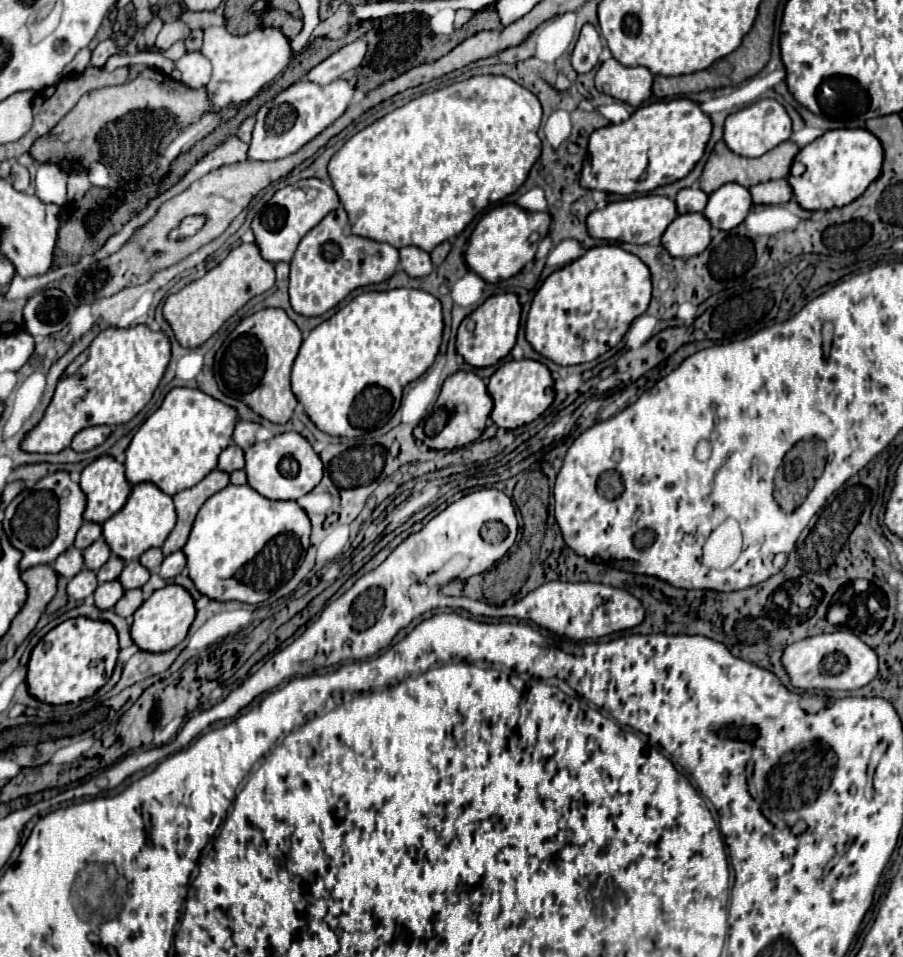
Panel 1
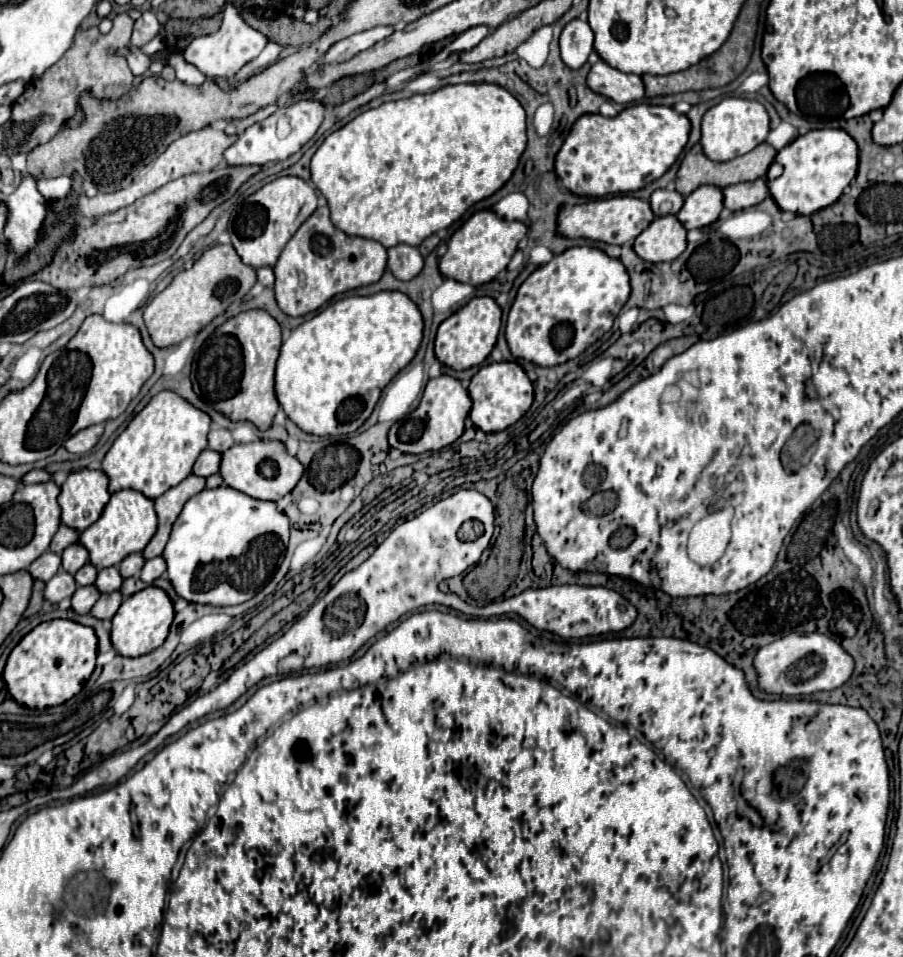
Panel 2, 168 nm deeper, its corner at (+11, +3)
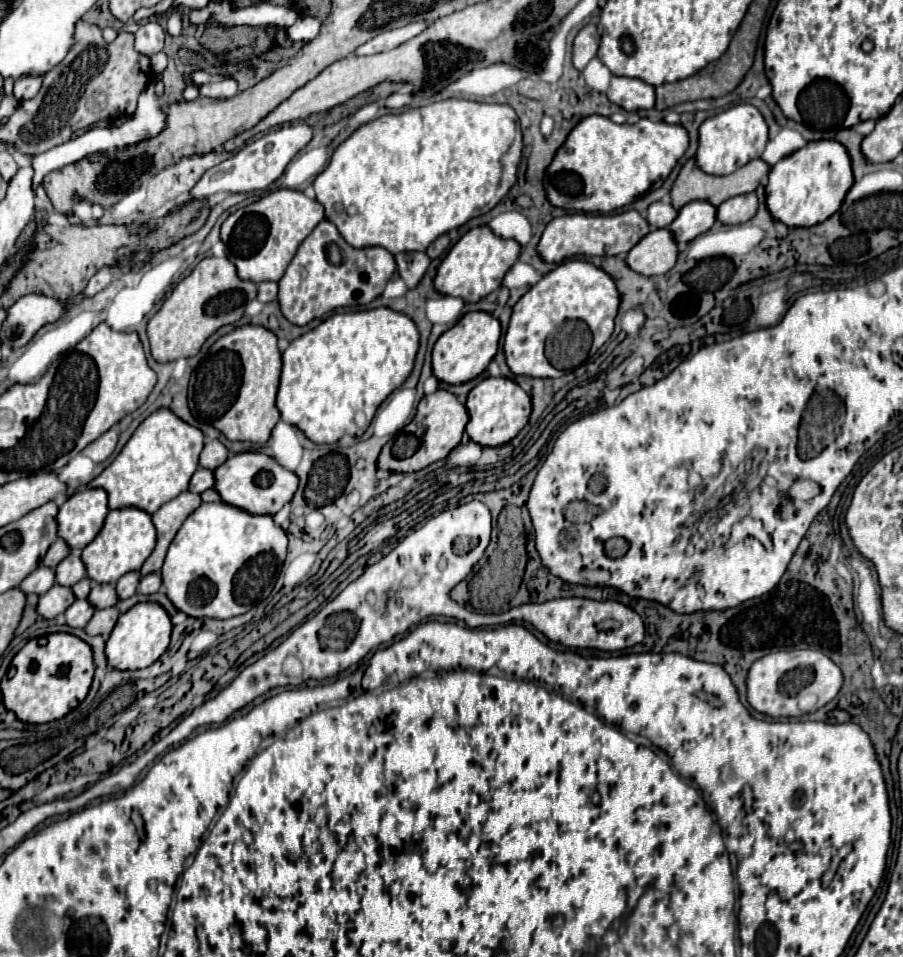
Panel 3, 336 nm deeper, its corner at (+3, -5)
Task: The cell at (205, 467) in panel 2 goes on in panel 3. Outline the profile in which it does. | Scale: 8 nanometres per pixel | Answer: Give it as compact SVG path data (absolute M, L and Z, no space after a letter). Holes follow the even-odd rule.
M199 467L199 469L193 473L191 481L189 481L189 491L193 491L193 493L203 493L203 491L211 489L213 485L215 485L213 471Z

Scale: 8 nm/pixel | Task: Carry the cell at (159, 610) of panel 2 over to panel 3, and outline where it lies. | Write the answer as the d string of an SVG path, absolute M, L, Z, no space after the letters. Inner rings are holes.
M137 603L127 613L123 613L117 619L117 625L113 627L105 651L107 651L107 663L119 671L135 671L145 669L153 665L167 649L169 635L171 635L171 619L167 611L157 603Z

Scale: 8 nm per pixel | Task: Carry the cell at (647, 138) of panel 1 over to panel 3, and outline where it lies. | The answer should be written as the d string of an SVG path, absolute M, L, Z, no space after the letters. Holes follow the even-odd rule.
M589 115L573 127L573 131L567 135L565 143L559 147L551 165L545 171L543 187L547 193L547 201L553 207L587 211L587 213L615 211L619 207L629 205L637 197L645 195L659 183L663 183L663 179L669 177L671 169L687 151L687 147L689 147L689 137L681 125L667 125L663 121L649 121L649 119L641 119L635 125L629 123L617 125L609 117Z

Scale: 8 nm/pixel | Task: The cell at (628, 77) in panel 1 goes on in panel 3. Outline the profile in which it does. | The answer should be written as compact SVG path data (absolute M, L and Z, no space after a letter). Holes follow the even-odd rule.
M611 77L611 85L607 89L607 99L619 105L625 111L653 109L655 105L655 87L629 77Z

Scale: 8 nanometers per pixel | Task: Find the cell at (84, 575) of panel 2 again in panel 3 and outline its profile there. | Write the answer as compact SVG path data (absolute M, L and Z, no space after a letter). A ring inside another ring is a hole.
M85 577L85 579L81 579L79 583L75 583L75 585L71 587L71 591L73 591L73 595L75 595L77 599L87 599L87 595L89 595L89 591L91 591L91 581Z

